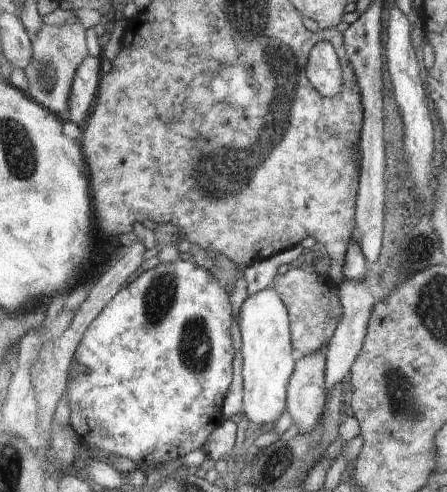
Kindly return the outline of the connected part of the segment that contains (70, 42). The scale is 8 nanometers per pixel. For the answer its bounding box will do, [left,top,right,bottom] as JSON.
[24,20,90,115]

